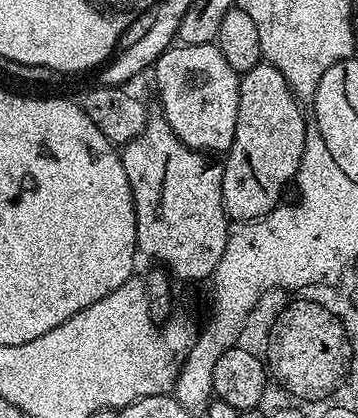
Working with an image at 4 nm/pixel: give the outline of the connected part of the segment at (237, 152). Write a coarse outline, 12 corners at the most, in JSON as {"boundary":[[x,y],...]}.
{"boundary":[[272,63],[242,72],[228,220],[280,206],[309,123]]}

